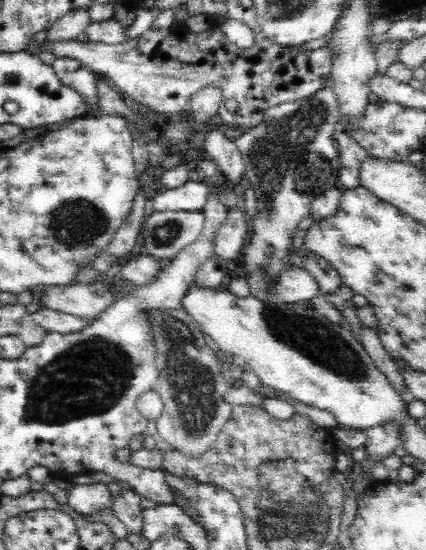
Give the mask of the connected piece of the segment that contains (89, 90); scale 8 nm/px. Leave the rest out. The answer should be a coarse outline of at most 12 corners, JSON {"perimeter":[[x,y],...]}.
{"perimeter":[[80,60],[52,64],[61,83],[85,103],[87,116],[100,109],[99,77]]}

